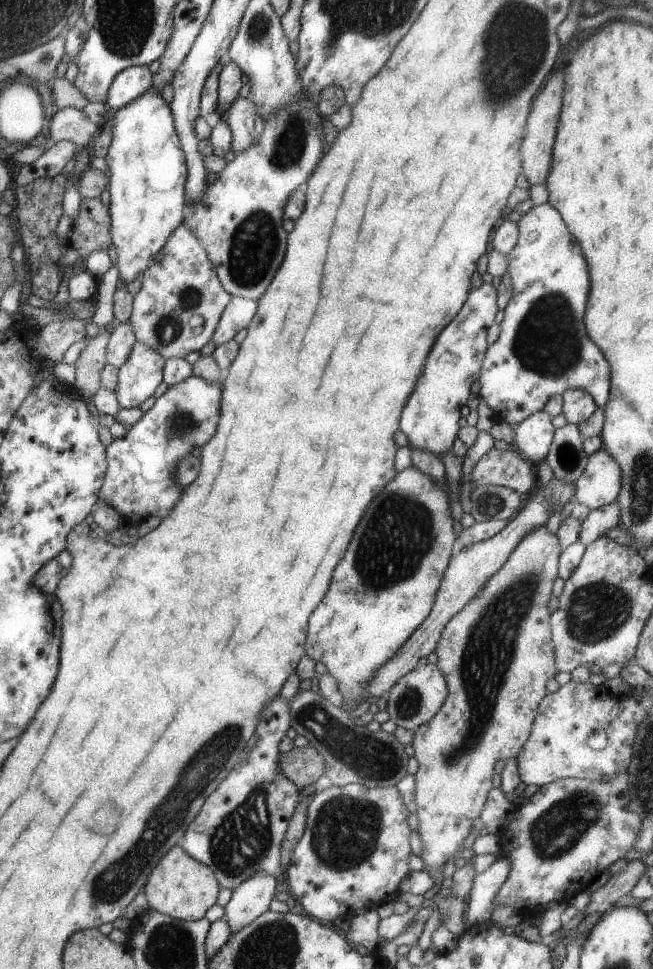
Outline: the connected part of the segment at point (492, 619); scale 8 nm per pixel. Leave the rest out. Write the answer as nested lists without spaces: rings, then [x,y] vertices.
[[[547,524],[527,532],[515,544],[503,566],[447,621],[435,644],[433,651],[437,660],[434,665],[444,676],[447,695],[437,712],[413,731],[410,744],[418,762],[414,774],[414,802],[418,838],[423,846],[420,859],[426,873],[441,871],[453,853],[462,849],[461,842],[471,826],[478,824],[492,787],[493,764],[502,757],[517,756],[529,738],[539,701],[545,696],[545,682],[557,673],[547,602],[557,578],[557,560],[561,552],[557,536],[555,532],[547,532]]]

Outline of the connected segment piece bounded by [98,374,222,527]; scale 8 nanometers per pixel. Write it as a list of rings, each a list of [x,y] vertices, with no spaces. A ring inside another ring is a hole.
[[[192,374],[185,380],[168,386],[165,392],[156,398],[151,408],[144,412],[133,426],[127,428],[123,438],[114,438],[113,442],[105,447],[107,466],[98,490],[98,498],[107,502],[115,512],[119,512],[123,523],[134,527],[149,516],[165,516],[173,508],[175,500],[179,498],[181,486],[177,486],[171,480],[171,474],[175,472],[177,462],[183,456],[187,456],[193,448],[201,446],[215,430],[221,390],[222,386],[217,382],[205,382],[203,378],[197,378]]]

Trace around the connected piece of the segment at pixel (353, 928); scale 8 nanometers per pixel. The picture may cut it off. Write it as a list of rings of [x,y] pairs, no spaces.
[[[375,910],[357,911],[349,924],[345,940],[353,947],[364,946],[369,952],[380,951],[381,945],[377,943],[379,917]]]

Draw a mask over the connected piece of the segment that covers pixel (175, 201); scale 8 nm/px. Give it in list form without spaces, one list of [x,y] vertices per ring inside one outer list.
[[[151,86],[141,94],[137,96],[135,100],[131,100],[129,104],[125,104],[123,108],[119,108],[113,116],[113,128],[111,128],[112,138],[107,151],[104,156],[105,162],[108,166],[108,187],[106,188],[110,194],[110,202],[108,207],[108,213],[110,216],[110,244],[115,251],[115,266],[117,266],[118,278],[127,285],[132,280],[135,280],[139,274],[141,274],[149,265],[153,255],[163,248],[167,238],[171,236],[171,232],[179,226],[179,222],[182,222],[183,215],[185,213],[184,202],[184,184],[186,181],[186,162],[184,158],[184,152],[181,150],[177,134],[175,134],[175,128],[173,126],[173,118],[171,116],[169,104],[167,104],[161,93],[155,92]]]

